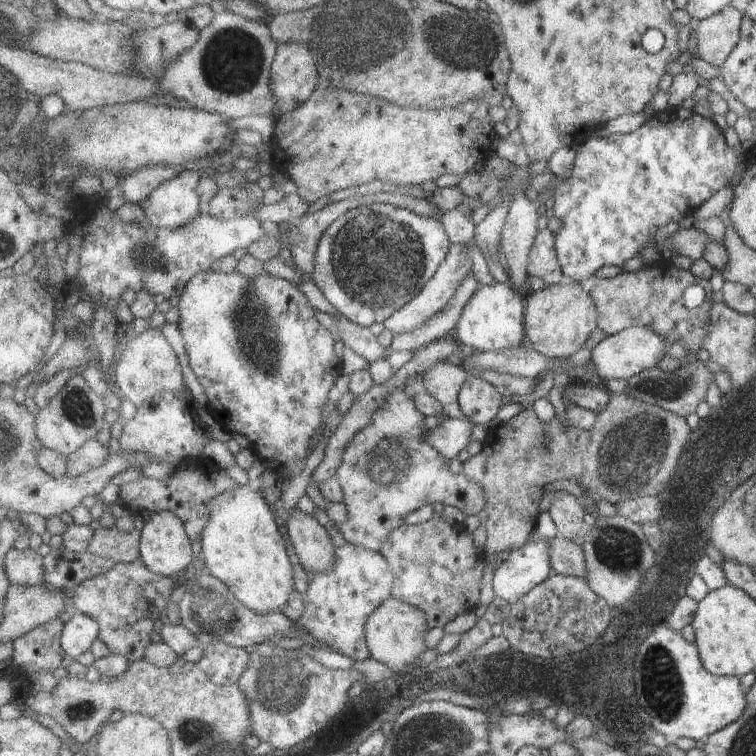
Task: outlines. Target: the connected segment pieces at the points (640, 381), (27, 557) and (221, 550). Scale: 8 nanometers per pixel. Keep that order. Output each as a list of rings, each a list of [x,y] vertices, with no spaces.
[[[690,362],[686,366],[680,366],[680,370],[674,374],[663,372],[657,367],[649,369],[628,380],[628,388],[625,393],[634,396],[636,400],[647,399],[649,405],[654,405],[665,409],[667,412],[677,416],[688,416],[696,413],[696,408],[700,402],[707,400],[708,386],[714,380],[715,368],[703,362]]]
[[[24,543],[14,548],[6,558],[6,571],[12,585],[52,588],[50,582],[46,582],[45,557],[42,555]]]
[[[237,483],[234,490],[224,492],[212,500],[210,525],[206,528],[204,538],[202,538],[208,571],[216,578],[226,582],[230,586],[230,590],[236,592],[236,596],[242,602],[246,602],[252,610],[262,612],[262,614],[270,614],[270,612],[278,612],[278,610],[283,612],[296,592],[294,562],[288,554],[286,540],[280,532],[280,526],[268,504],[260,490],[251,488],[248,483],[244,485]]]

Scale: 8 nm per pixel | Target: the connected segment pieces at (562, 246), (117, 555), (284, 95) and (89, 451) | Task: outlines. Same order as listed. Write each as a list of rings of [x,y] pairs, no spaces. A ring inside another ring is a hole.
[[[674,107],[673,109],[667,108],[663,112],[656,113],[655,116],[652,115],[636,132],[625,135],[615,134],[604,138],[594,137],[582,144],[582,147],[578,147],[578,158],[573,175],[568,180],[561,180],[558,183],[558,188],[552,198],[556,217],[563,222],[563,229],[558,234],[558,238],[556,238],[563,272],[568,277],[572,277],[579,282],[596,275],[596,272],[604,266],[624,266],[628,260],[640,257],[640,250],[644,247],[644,244],[648,244],[652,238],[655,238],[656,231],[659,228],[664,228],[670,222],[680,222],[688,213],[693,214],[696,208],[699,208],[706,200],[712,198],[718,190],[728,187],[731,184],[734,172],[736,172],[736,166],[738,166],[738,162],[743,156],[740,154],[740,147],[730,147],[726,144],[725,136],[722,132],[723,127],[724,125],[719,120],[710,120],[702,117],[700,114],[693,112],[692,109],[686,110],[682,107]]]
[[[101,526],[95,532],[88,553],[114,558],[119,563],[132,563],[142,558],[141,534],[138,530],[120,532],[118,528]]]
[[[302,42],[281,44],[278,58],[273,65],[272,80],[274,96],[277,97],[278,102],[275,111],[278,117],[292,114],[294,110],[307,104],[322,85],[321,73],[318,72],[317,61],[310,50],[310,46],[302,44]]]
[[[98,438],[90,440],[79,452],[68,457],[68,477],[84,476],[104,465],[110,450]]]

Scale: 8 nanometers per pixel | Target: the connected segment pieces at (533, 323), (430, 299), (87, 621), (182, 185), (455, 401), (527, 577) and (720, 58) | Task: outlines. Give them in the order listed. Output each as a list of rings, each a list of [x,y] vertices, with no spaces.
[[[578,282],[550,285],[541,292],[531,293],[526,306],[527,338],[536,351],[550,357],[570,358],[580,352],[600,320],[597,302]]]
[[[454,243],[448,258],[446,258],[446,262],[442,264],[442,268],[440,268],[437,276],[430,280],[422,295],[414,298],[405,308],[402,308],[401,311],[396,312],[389,320],[386,320],[385,328],[390,330],[394,337],[400,336],[400,334],[408,334],[408,332],[418,330],[430,318],[434,318],[434,316],[446,310],[448,304],[456,296],[456,292],[460,289],[462,282],[466,280],[466,276],[474,271],[474,258],[475,254],[470,252],[470,248],[466,244]]]
[[[81,612],[67,622],[65,635],[62,638],[62,645],[66,653],[75,660],[82,654],[86,654],[100,639],[101,627],[98,620]]]
[[[203,171],[184,172],[184,176],[162,184],[148,198],[148,202],[141,204],[148,212],[151,223],[158,228],[172,229],[182,228],[188,222],[196,220],[206,210],[198,192],[200,180],[204,176]]]
[[[442,362],[423,375],[421,387],[444,406],[444,410],[451,419],[470,421],[460,405],[459,398],[469,376],[469,372],[463,368],[463,365]]]
[[[532,536],[524,548],[512,551],[506,562],[498,565],[497,595],[510,604],[520,602],[554,574],[551,557],[550,539],[536,540]]]
[[[738,3],[726,6],[726,8],[722,8],[717,14],[712,14],[709,18],[700,20],[698,29],[695,32],[698,35],[697,51],[701,59],[721,70],[728,56],[738,45],[741,26],[742,10],[739,10]]]

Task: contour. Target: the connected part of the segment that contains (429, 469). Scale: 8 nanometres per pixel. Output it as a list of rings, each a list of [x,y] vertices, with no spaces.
[[[396,390],[386,406],[374,416],[374,422],[361,432],[346,448],[344,463],[338,472],[338,478],[344,490],[344,503],[350,514],[350,522],[340,526],[344,538],[356,545],[382,551],[390,534],[406,523],[406,516],[424,508],[424,506],[442,503],[444,506],[454,506],[468,514],[482,515],[489,501],[486,500],[486,490],[480,484],[470,480],[462,472],[459,475],[450,470],[450,461],[442,452],[438,452],[430,442],[430,433],[426,429],[426,416],[417,408],[414,402],[414,390]]]

